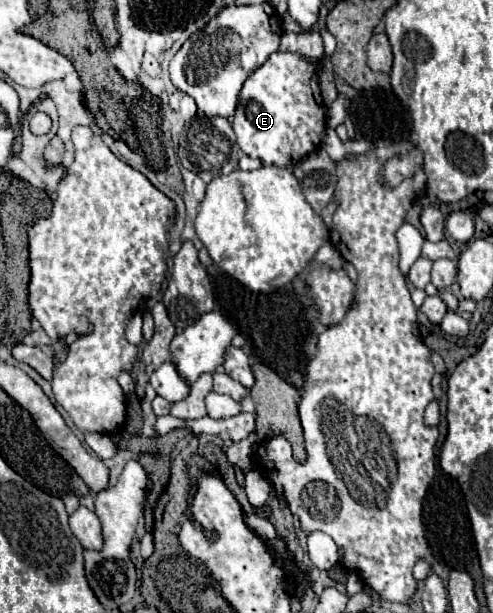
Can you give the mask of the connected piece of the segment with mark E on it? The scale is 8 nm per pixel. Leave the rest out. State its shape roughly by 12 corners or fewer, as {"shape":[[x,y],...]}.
{"shape":[[271,54],[233,114],[241,152],[297,164],[325,134],[317,64]]}

